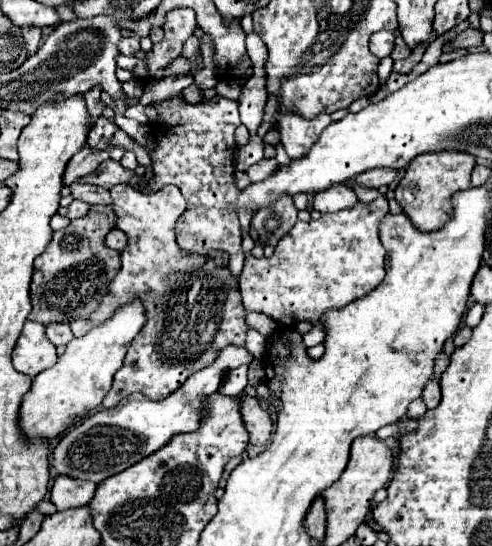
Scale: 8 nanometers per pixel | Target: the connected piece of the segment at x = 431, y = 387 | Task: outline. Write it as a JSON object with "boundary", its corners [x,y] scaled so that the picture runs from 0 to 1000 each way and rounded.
{"boundary":[[[878,692],[878,696],[866,700],[866,711],[858,714],[858,733],[870,747],[890,744],[890,736],[894,736],[894,703],[890,703],[890,696]]]}

